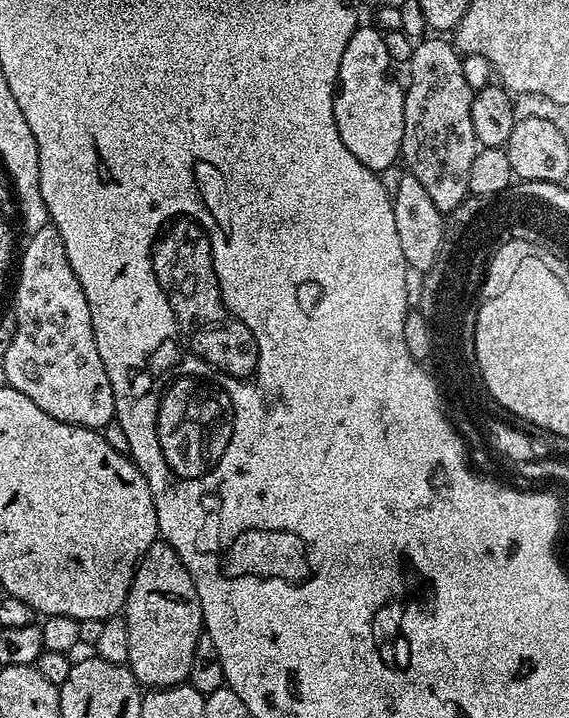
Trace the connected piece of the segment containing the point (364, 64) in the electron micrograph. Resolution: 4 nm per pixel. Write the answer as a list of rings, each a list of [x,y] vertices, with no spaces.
[[[358,26],[346,42],[342,66],[338,66],[334,122],[346,150],[371,172],[379,174],[393,167],[401,159],[400,147],[404,133],[404,88],[392,81],[388,71],[394,68],[390,54],[386,54],[384,33],[375,26]]]

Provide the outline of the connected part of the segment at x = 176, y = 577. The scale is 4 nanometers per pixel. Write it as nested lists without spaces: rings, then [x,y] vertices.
[[[157,538],[140,557],[122,615],[130,630],[127,665],[136,681],[148,690],[185,683],[194,662],[194,646],[204,632],[204,619],[198,590],[194,590],[186,566],[165,540]]]

